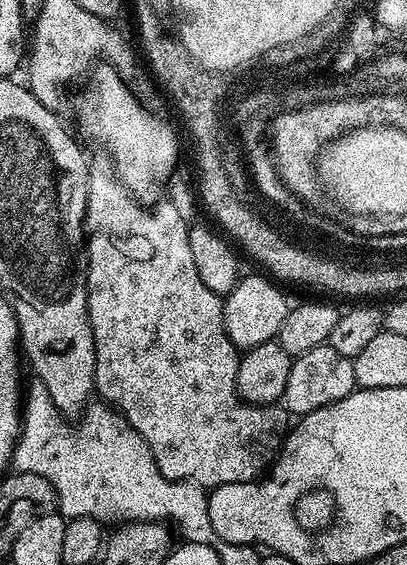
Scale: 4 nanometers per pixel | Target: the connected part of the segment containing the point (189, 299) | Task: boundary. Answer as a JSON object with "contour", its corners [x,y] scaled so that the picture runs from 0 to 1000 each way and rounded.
{"contour":[[[231,288],[219,299],[219,335],[209,366],[209,423],[204,427],[204,451],[214,462],[209,471],[214,549],[229,586],[229,618],[238,635],[233,648],[236,699],[270,722],[295,729],[297,738],[354,775],[391,832],[415,850],[472,850],[477,857],[489,857],[506,867],[521,867],[550,857],[614,855],[634,848],[681,812],[681,802],[690,798],[690,788],[698,786],[700,773],[715,763],[713,731],[681,715],[604,715],[585,697],[587,619],[572,611],[563,593],[553,589],[548,531],[536,519],[509,513],[509,506],[489,499],[479,462],[469,458],[467,398],[450,386],[440,386],[440,372],[430,372],[423,358],[403,358],[405,361],[381,363],[376,375],[354,375],[337,363],[344,361],[339,349],[297,324],[285,303],[265,288],[258,290]]]}

